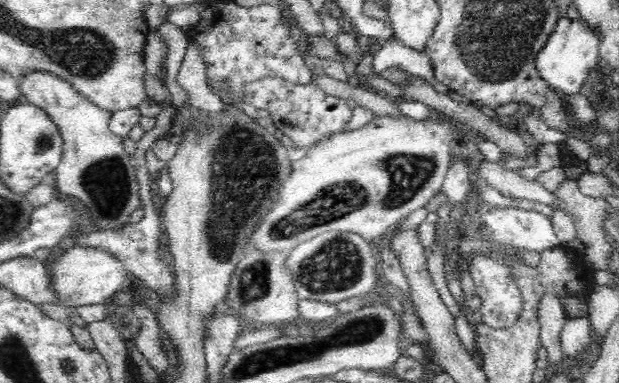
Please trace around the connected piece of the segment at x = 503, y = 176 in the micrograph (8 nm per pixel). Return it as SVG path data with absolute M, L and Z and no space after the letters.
M483 160L474 171L474 178L483 179L503 196L513 199L529 199L557 208L555 194L546 190L539 182L527 181L517 173L502 168L500 164Z

